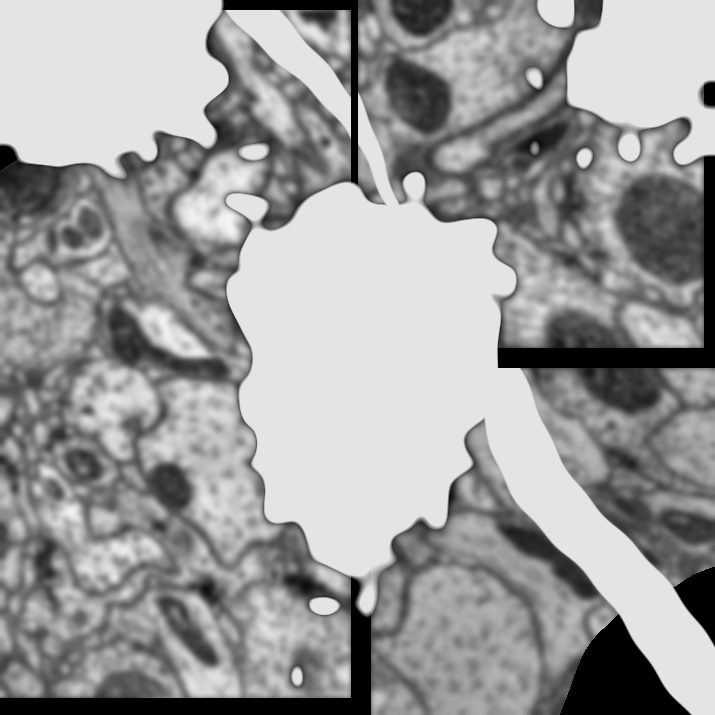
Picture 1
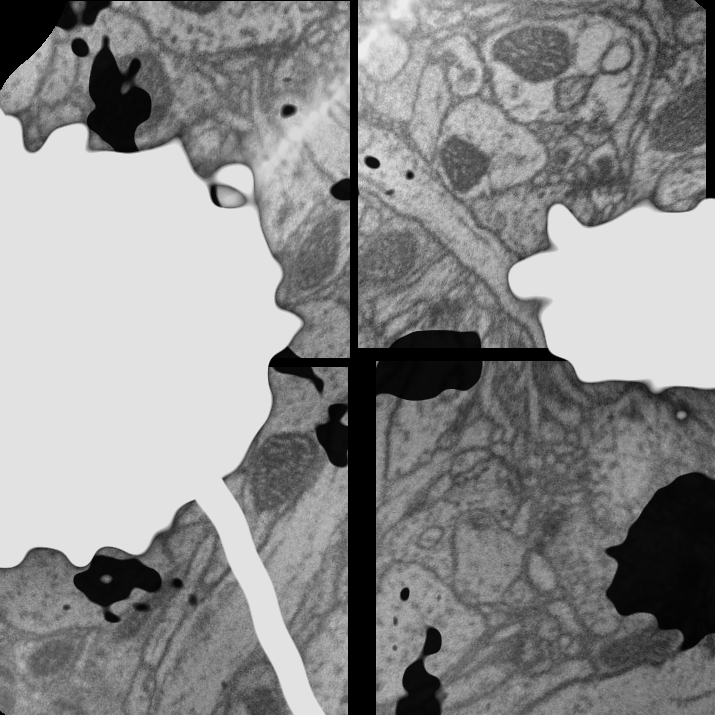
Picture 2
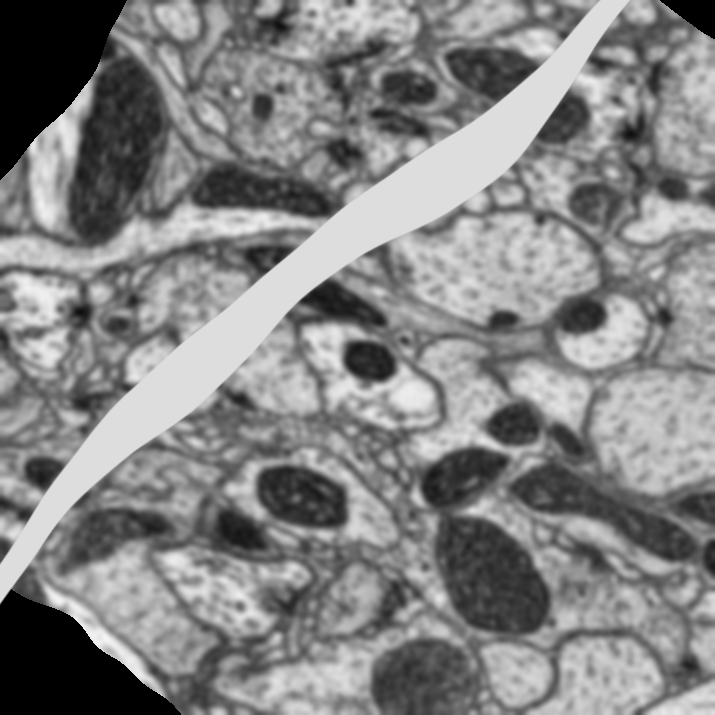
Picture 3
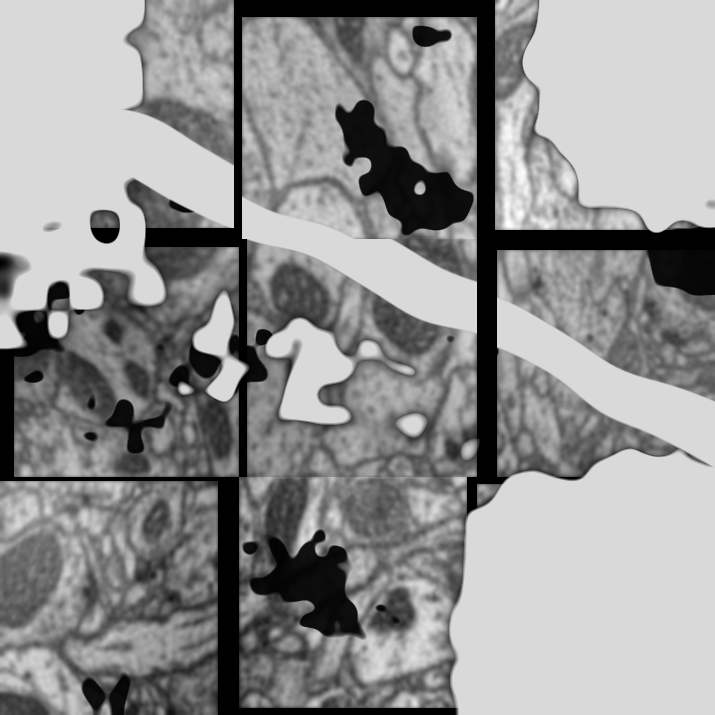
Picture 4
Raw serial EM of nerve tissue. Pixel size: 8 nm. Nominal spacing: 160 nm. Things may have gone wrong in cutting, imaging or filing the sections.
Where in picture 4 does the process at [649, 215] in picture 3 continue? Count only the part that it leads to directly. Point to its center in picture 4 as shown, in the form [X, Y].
[109, 380]

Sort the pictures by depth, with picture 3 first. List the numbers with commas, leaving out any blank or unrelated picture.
3, 1, 4, 2

